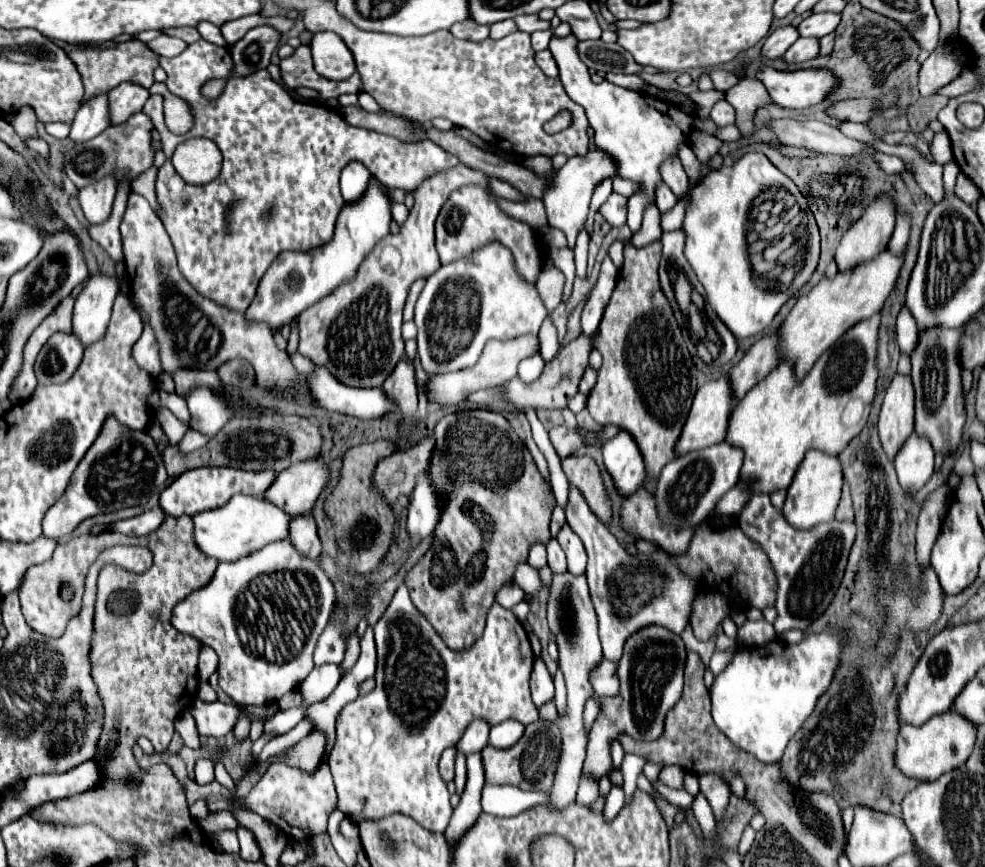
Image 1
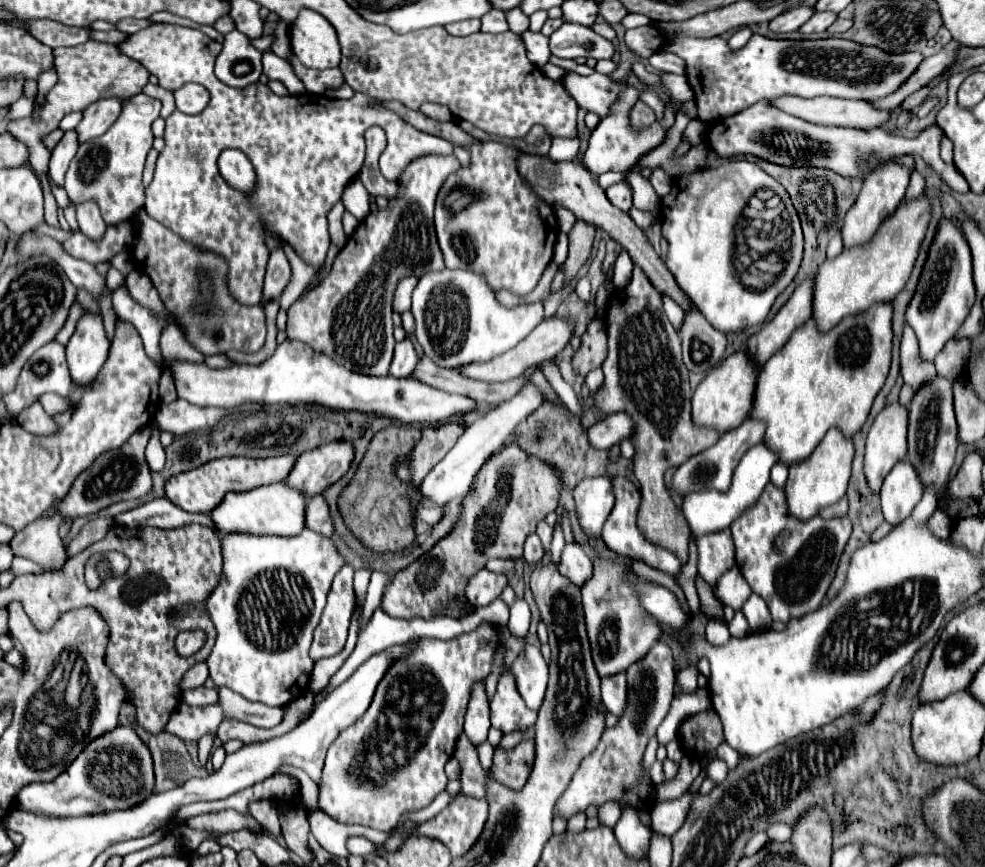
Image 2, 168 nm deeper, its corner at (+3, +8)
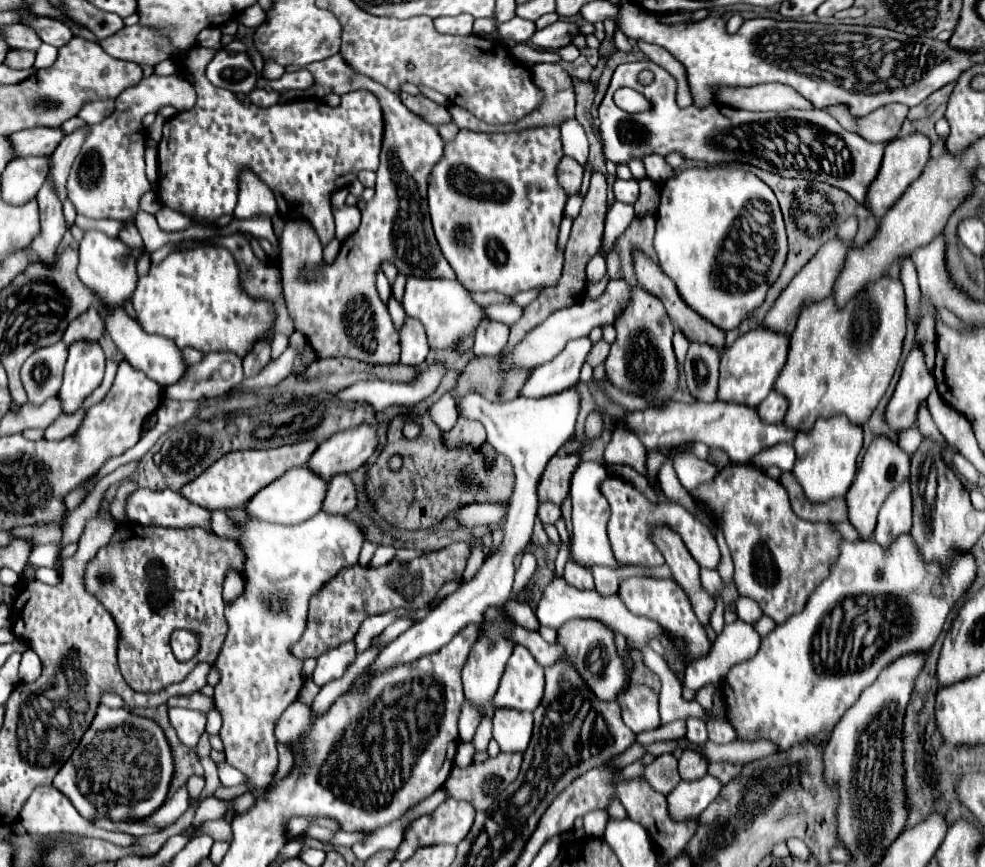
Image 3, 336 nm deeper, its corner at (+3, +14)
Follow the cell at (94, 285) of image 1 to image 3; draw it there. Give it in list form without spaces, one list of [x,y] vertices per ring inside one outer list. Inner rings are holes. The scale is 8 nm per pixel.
[[[72,342],[68,346],[64,384],[58,394],[66,414],[76,412],[82,400],[102,382],[104,362],[106,356],[98,342]]]

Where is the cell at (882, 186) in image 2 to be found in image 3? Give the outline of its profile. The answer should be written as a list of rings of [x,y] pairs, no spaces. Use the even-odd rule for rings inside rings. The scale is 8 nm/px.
[[[910,134],[906,138],[896,138],[886,146],[880,172],[874,178],[874,182],[870,184],[870,190],[866,192],[864,208],[868,210],[868,214],[872,214],[874,218],[882,218],[890,210],[890,206],[904,194],[904,190],[922,174],[922,170],[930,158],[928,152],[930,152],[930,140],[922,134]]]

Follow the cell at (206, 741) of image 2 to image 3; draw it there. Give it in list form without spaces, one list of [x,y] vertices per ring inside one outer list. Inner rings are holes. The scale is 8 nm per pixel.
[[[208,712],[208,718],[206,723],[205,731],[214,736],[219,734],[222,726],[222,718],[219,712]]]

